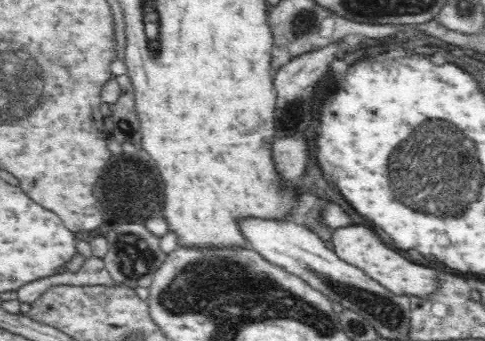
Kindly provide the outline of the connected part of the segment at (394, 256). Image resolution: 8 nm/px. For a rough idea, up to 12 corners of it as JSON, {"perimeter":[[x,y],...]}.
{"perimeter":[[370,227],[334,229],[339,259],[397,296],[431,295],[436,269],[410,263]]}

